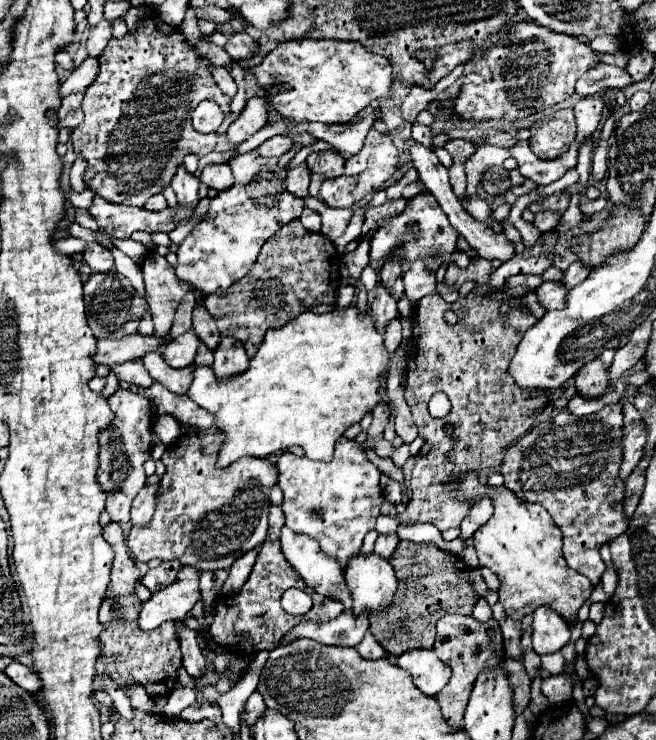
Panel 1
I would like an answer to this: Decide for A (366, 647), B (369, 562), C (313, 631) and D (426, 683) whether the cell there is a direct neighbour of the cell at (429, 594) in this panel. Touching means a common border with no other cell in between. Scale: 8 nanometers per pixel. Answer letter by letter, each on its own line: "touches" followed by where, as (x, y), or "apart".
A: touches (378, 642)
B: touches (394, 592)
C: touches (369, 621)
D: touches (413, 649)

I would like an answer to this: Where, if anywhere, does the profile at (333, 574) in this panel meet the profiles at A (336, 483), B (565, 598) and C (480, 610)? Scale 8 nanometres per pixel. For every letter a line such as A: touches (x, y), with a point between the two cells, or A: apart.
A: touches (318, 544)
B: apart
C: apart

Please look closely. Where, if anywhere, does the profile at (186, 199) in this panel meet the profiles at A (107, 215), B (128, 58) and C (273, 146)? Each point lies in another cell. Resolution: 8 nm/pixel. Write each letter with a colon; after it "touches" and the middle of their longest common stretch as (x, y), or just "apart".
A: touches (185, 208)
B: touches (174, 174)
C: apart

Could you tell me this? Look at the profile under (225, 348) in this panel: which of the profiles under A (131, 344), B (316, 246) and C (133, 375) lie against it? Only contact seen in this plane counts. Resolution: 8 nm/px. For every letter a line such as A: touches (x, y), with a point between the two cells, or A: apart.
A: apart
B: touches (240, 343)
C: apart

